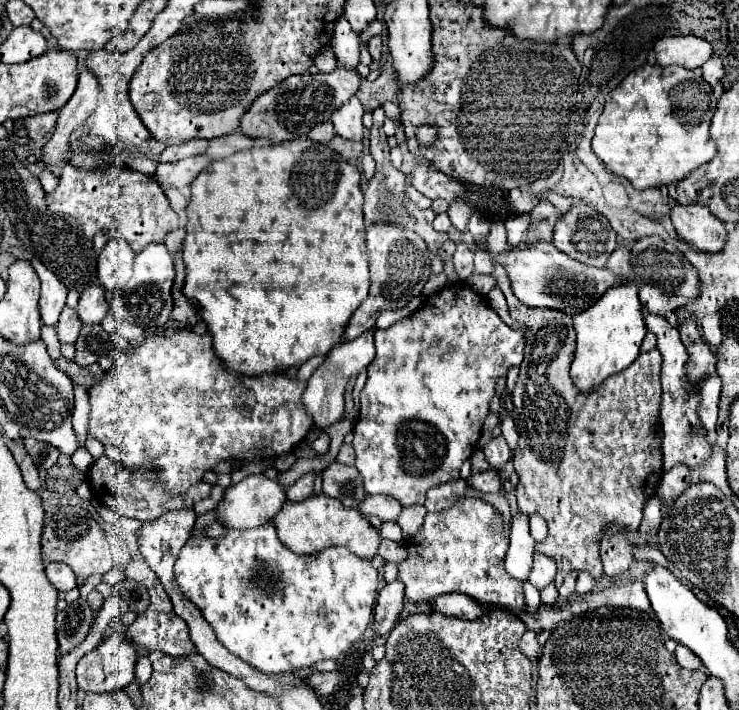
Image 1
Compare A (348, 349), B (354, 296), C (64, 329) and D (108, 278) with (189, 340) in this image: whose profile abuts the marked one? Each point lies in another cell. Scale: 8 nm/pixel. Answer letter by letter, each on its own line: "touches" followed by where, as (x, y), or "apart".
A: touches (304, 405)
B: touches (232, 370)
C: apart
D: apart

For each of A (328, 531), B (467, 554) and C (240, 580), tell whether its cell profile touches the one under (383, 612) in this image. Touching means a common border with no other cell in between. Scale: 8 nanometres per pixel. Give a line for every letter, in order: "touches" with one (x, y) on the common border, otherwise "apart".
A: apart
B: touches (404, 586)
C: touches (373, 609)

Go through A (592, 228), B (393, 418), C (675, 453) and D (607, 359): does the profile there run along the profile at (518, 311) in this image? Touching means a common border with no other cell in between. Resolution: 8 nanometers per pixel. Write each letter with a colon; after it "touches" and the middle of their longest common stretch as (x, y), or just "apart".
A: apart
B: touches (523, 351)
C: touches (660, 407)
D: touches (573, 357)

